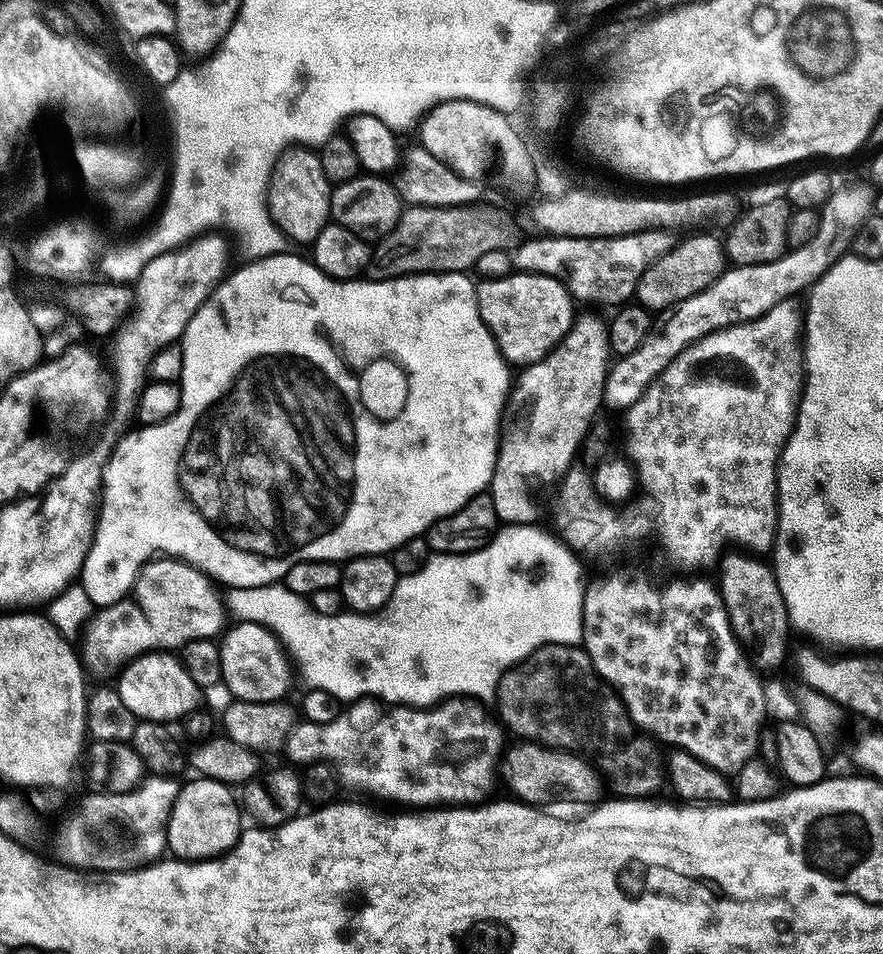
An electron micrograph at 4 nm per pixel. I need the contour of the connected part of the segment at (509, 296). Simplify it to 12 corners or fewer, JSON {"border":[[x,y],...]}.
{"border":[[481,279],[482,318],[509,365],[548,355],[574,323],[565,281]]}

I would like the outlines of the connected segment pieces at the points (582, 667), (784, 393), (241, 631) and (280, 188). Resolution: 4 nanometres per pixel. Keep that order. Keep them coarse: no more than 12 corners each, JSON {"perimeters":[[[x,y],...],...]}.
{"perimeters":[[[547,644],[504,673],[494,708],[521,741],[595,763],[617,797],[665,783],[583,647]],[[788,299],[627,409],[663,555],[777,542],[804,388]],[[236,622],[219,641],[222,684],[246,702],[284,700],[294,668],[280,639]],[[311,147],[289,148],[268,184],[272,221],[311,245],[333,187]]]}

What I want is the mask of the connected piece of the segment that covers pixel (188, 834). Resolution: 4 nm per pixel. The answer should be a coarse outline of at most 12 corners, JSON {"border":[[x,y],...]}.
{"border":[[195,778],[168,819],[177,860],[215,860],[240,838],[231,787]]}

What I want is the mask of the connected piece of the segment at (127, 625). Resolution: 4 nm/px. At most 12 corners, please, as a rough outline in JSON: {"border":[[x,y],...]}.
{"border":[[153,558],[93,611],[82,663],[115,677],[146,652],[219,637],[226,604],[192,564]]}

